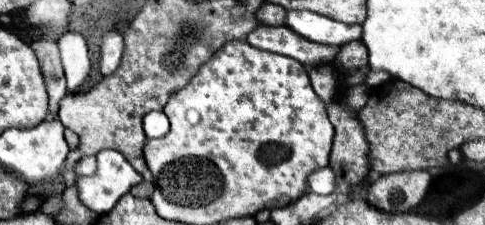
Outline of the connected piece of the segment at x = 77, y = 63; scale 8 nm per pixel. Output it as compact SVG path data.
M63 31L57 43L61 51L65 77L67 77L67 89L69 93L73 93L89 77L89 71L91 71L87 43L83 35L75 31Z

